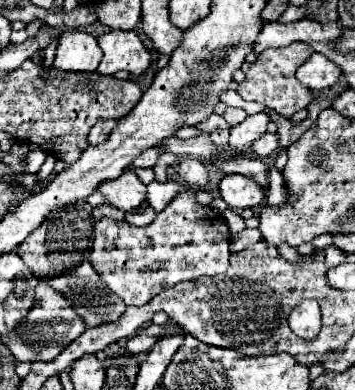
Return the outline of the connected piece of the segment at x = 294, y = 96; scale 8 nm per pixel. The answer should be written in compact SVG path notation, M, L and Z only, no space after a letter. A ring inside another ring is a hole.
M293 43L285 49L267 49L259 55L257 63L249 67L245 73L245 81L239 85L237 93L245 101L257 101L269 109L275 109L283 117L291 117L295 111L305 109L311 103L311 91L307 91L295 77L295 71L313 55L315 51L309 49L305 43Z

